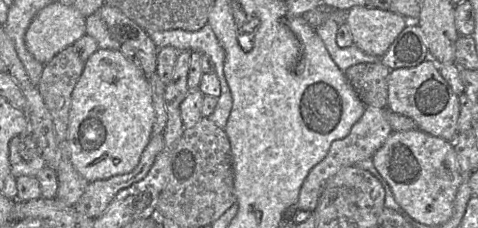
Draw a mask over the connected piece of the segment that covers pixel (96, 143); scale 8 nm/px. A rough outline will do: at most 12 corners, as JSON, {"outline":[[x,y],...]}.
{"outline":[[98,49],[71,98],[71,161],[131,172],[153,135],[147,75]]}

